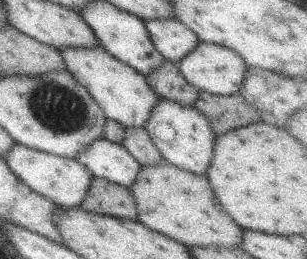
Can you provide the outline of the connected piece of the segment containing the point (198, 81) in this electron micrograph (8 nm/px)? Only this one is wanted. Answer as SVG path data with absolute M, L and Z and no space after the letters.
M199 42L177 62L179 73L200 92L214 95L237 94L247 65L237 53L207 42Z

